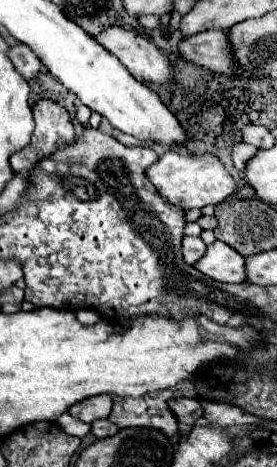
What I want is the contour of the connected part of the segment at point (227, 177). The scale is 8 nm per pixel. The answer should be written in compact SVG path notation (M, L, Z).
M168 150L164 156L160 156L158 162L154 162L146 170L146 176L150 178L150 182L154 182L154 186L158 188L158 192L170 204L176 204L182 210L204 208L208 204L216 206L222 200L226 200L228 196L232 196L236 192L236 186L238 186L236 180L232 178L232 174L226 170L224 162L216 154L192 156L192 154L180 154L180 152Z

